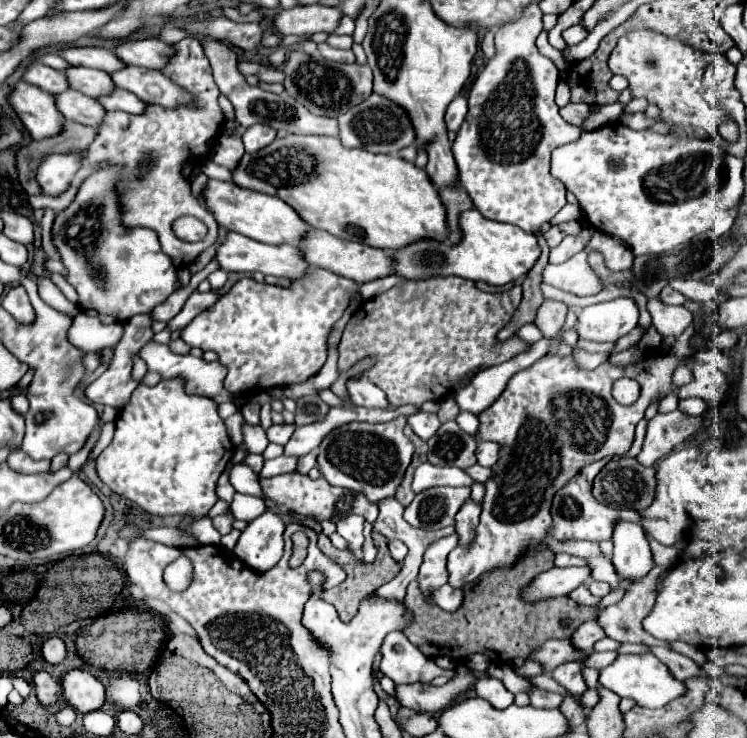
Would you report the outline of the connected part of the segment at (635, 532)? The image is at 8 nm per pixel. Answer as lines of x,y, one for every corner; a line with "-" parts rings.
636,522
616,524
612,532
612,544
614,544
612,564
618,576
636,580
646,576
654,566
650,546
640,524

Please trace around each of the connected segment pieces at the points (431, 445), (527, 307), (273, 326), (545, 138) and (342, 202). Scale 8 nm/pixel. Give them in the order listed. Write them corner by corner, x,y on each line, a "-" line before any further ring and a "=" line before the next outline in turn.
454,420
444,422
428,440
428,462
436,466
470,468
476,464
476,438
464,432
=
542,236
538,238
538,242
540,242
540,248
542,248
542,254
540,254
540,258
536,260
536,264
532,266
532,270
526,274
526,278
524,278
524,282
522,282
524,298
522,298
522,302
520,302
516,314
512,316
512,320
498,332
498,338
496,338
498,342
508,340
508,338
510,338
512,334
516,334
524,324
532,322
534,316
536,316
538,306
540,306
542,300
544,300
544,296
542,296
542,292
540,292
540,282
542,282
542,270
544,270
544,266
548,264
548,252
550,252
550,248
548,248
548,244
546,244
546,240
544,240
=
308,268
288,288
272,286
266,282
260,284
254,278
242,278
224,296
220,296
212,308
198,314
182,330
180,338
192,348
200,348
202,352
212,350
220,356
220,362
228,368
224,386
232,394
242,394
256,388
268,390
276,386
292,386
306,382
324,366
328,358
328,336
356,294
358,284
354,280
346,280
322,268
=
528,4
522,16
514,22
496,28
496,56
486,62
468,94
468,116
462,122
458,136
452,144
456,166
460,168
462,188
474,202
474,208
488,220
520,226
526,232
534,232
544,222
556,216
566,204
566,186
550,174
552,150
578,140
580,128
570,126
558,114
554,102
554,90
560,80
558,68
550,58
542,56
536,48
536,38
542,30
542,10
536,4
=
332,136
276,138
256,154
244,154
232,170
232,182
282,198
312,228
372,248
398,250
420,238
446,240
446,208
424,170
390,154
344,148

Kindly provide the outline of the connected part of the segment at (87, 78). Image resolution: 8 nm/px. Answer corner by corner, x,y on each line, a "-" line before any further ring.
70,66
64,70
64,74
66,74
66,80
72,90
78,90
78,92
92,96
92,98
114,90
110,76
102,70
84,68
84,66

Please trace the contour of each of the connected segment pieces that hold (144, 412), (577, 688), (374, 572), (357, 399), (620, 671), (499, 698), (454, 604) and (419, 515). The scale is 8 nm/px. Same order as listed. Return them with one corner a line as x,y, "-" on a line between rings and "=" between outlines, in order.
162,380
156,386
144,386
138,384
138,388
132,392
132,400
122,408
122,412
116,418
116,432
110,446
96,458
96,471
99,478
119,496
135,502
146,512
158,514
158,516
172,516
172,514
184,514
192,520
182,528
184,534
198,540
198,544
214,544
218,546
221,534
212,528
210,518
202,518
208,514
216,498
216,482
226,468
228,460
235,452
235,446
228,438
224,420
216,412
218,404
210,398
202,396
188,396
184,392
182,380
=
566,662
566,664
560,664
560,666
552,672
552,678
554,678
560,686
564,686
570,694
582,696
582,694
588,690
588,686
586,686
580,670
582,670
582,664
580,664
580,662
=
374,532
374,544
378,548
378,558
374,564
354,564
352,556
346,552
346,550
336,550
336,564
344,564
344,570
346,570
346,580
342,584
338,584
336,588
332,590
326,590
324,596
334,596
330,598
330,602
334,604
334,608
338,612
342,612
342,622
348,622
354,614
352,612
358,612
358,606
360,606
360,600
364,600
368,594
374,594
382,584
390,582
398,572
400,572
400,562
396,562
392,556
390,556
390,550
388,550
388,540
=
364,376
350,378
346,382
346,390
348,390
348,398
354,406
364,406
364,408
384,408
384,406
388,406
384,392
=
622,654
610,666
600,670
598,682
618,696
632,698
646,708
662,708
686,690
684,682
678,682
654,654
=
486,678
486,680
478,682
476,692
478,692
478,696
486,698
498,710
508,708
514,702
514,694
510,694
498,678
=
446,584
446,586
442,586
442,588
434,594
434,602
436,602
442,610
456,612
456,610
462,606
462,602
464,602
464,594
462,594
462,590
454,590
454,588
450,588
450,586
=
430,488
412,500
406,508
404,516
408,524
426,530
440,530
446,526
454,526
454,516
470,500
470,488

